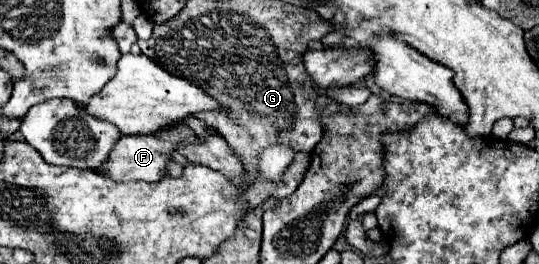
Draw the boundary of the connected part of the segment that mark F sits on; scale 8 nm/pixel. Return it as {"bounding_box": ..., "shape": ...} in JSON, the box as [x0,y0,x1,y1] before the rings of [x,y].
{"bounding_box":[100,126,196,182],"shape":[[[174,126],[164,132],[158,132],[154,136],[124,136],[118,140],[118,146],[112,150],[104,170],[100,174],[114,178],[116,182],[126,182],[126,180],[146,180],[146,182],[158,182],[160,178],[166,176],[168,170],[168,160],[172,158],[170,154],[178,148],[178,144],[186,142],[196,142],[194,132],[188,126]]]}

